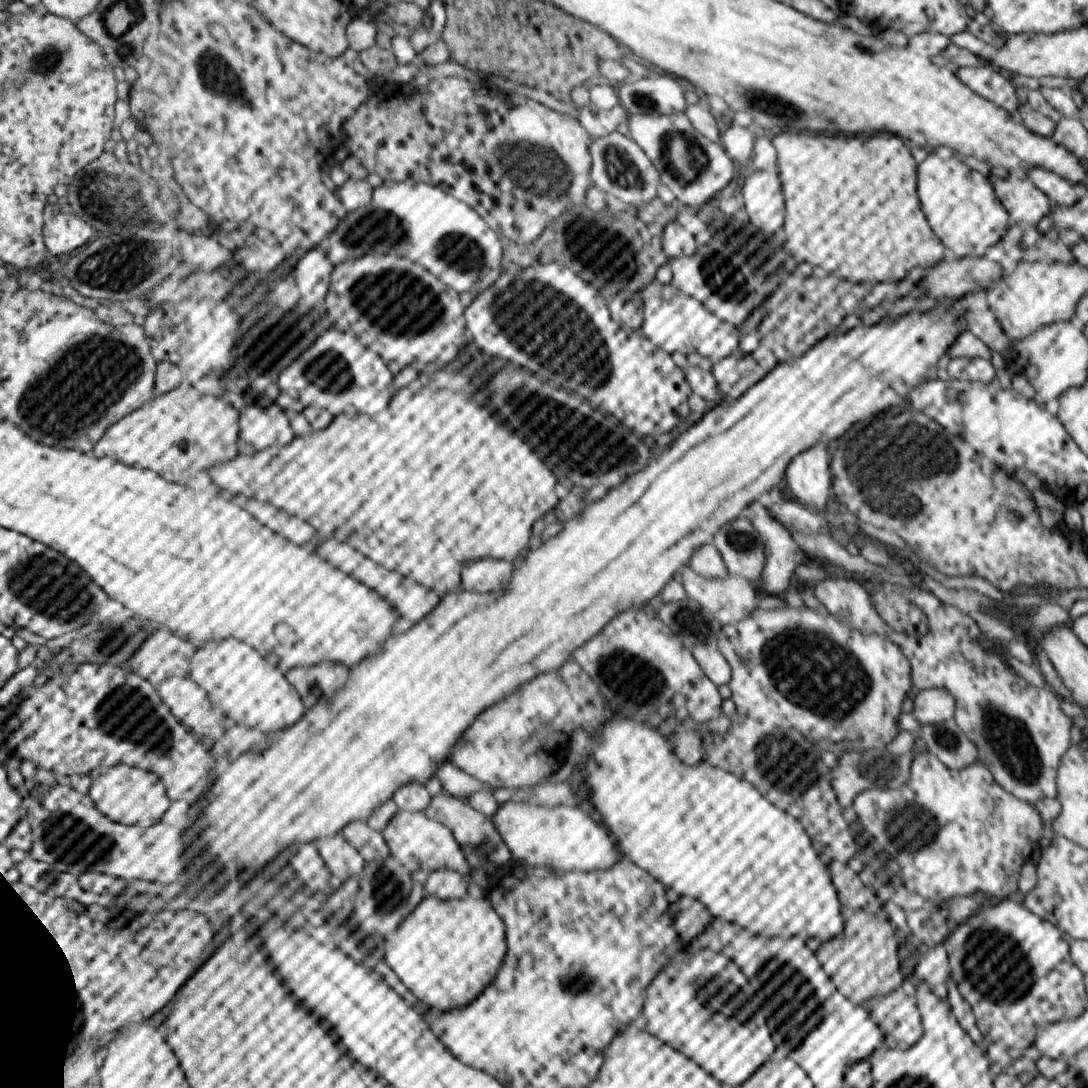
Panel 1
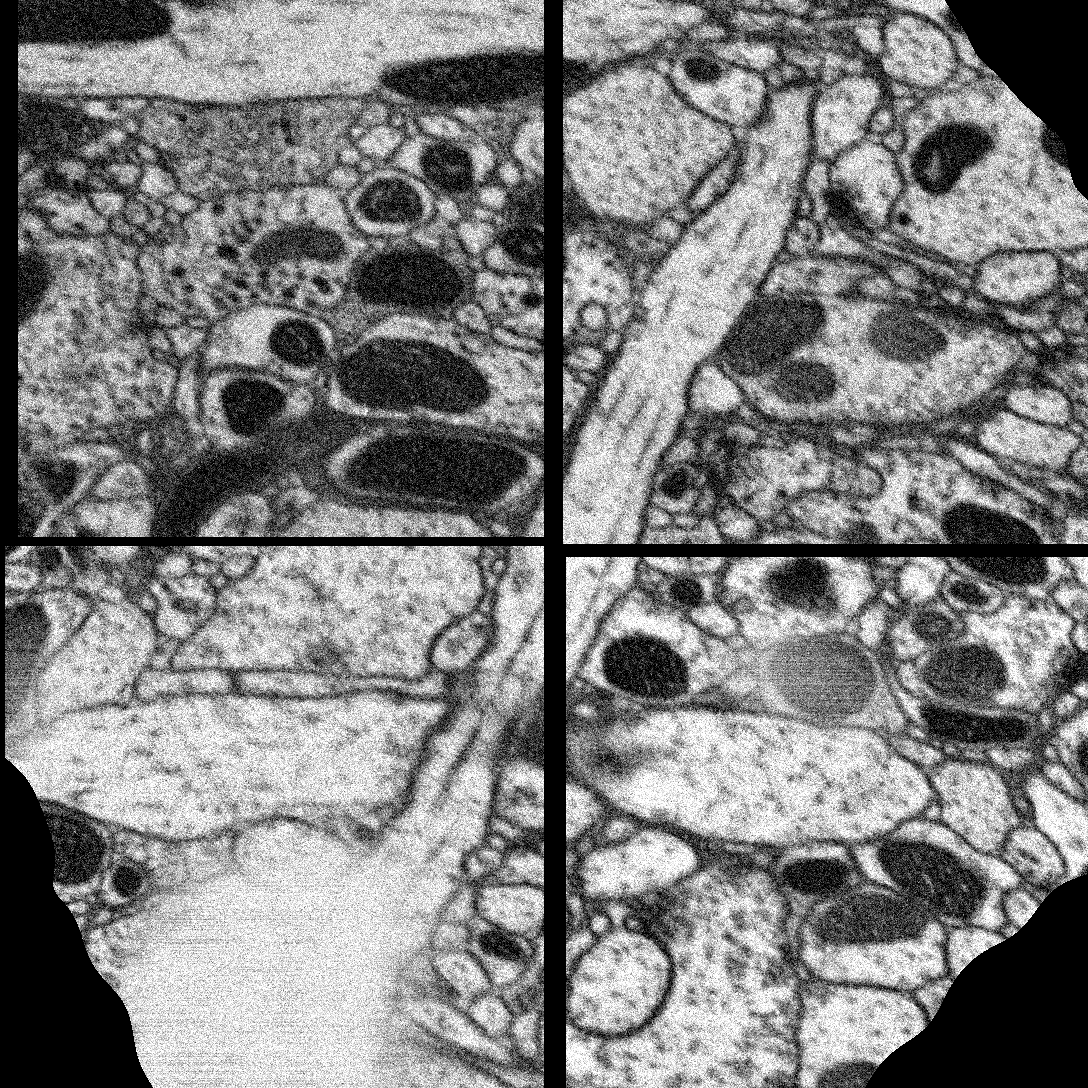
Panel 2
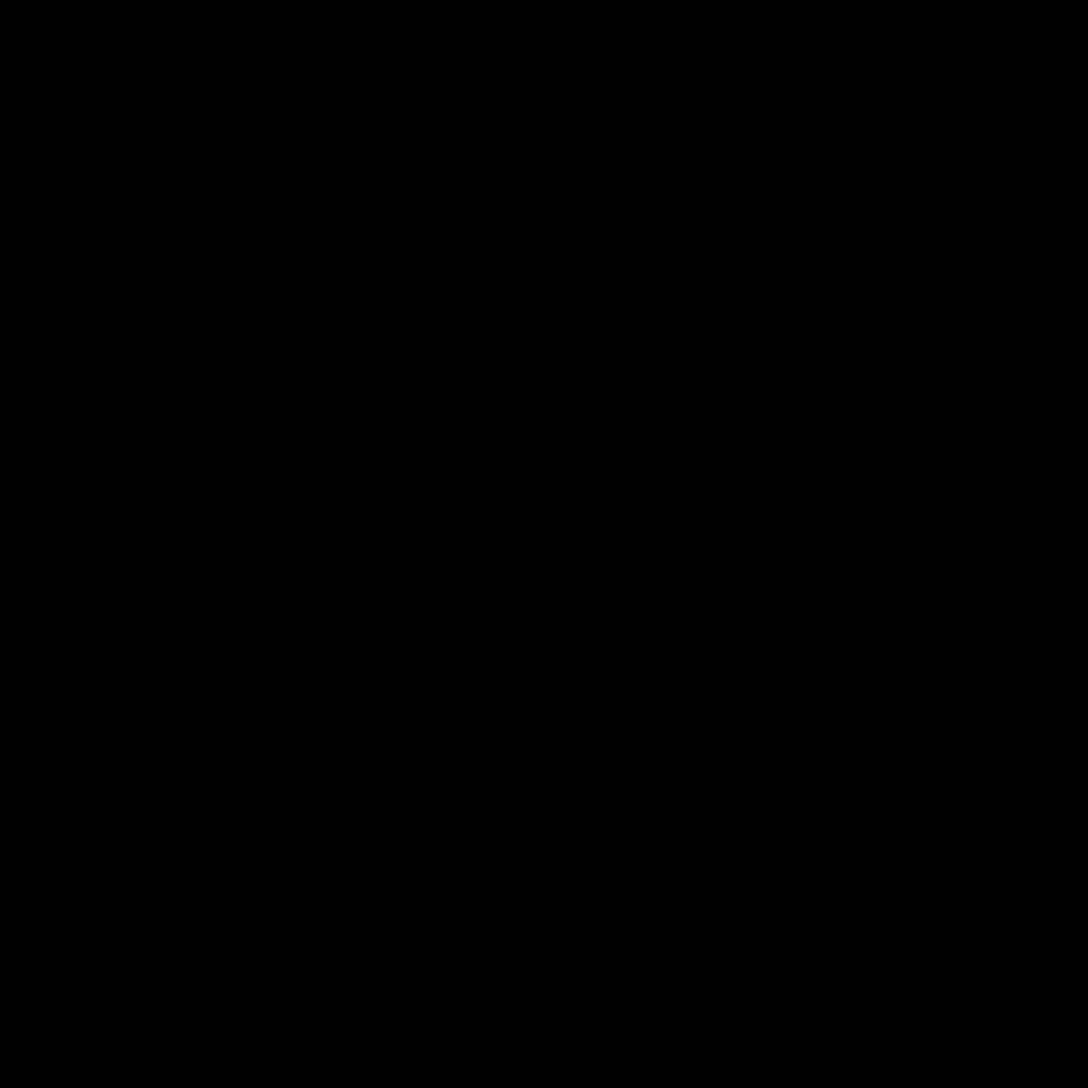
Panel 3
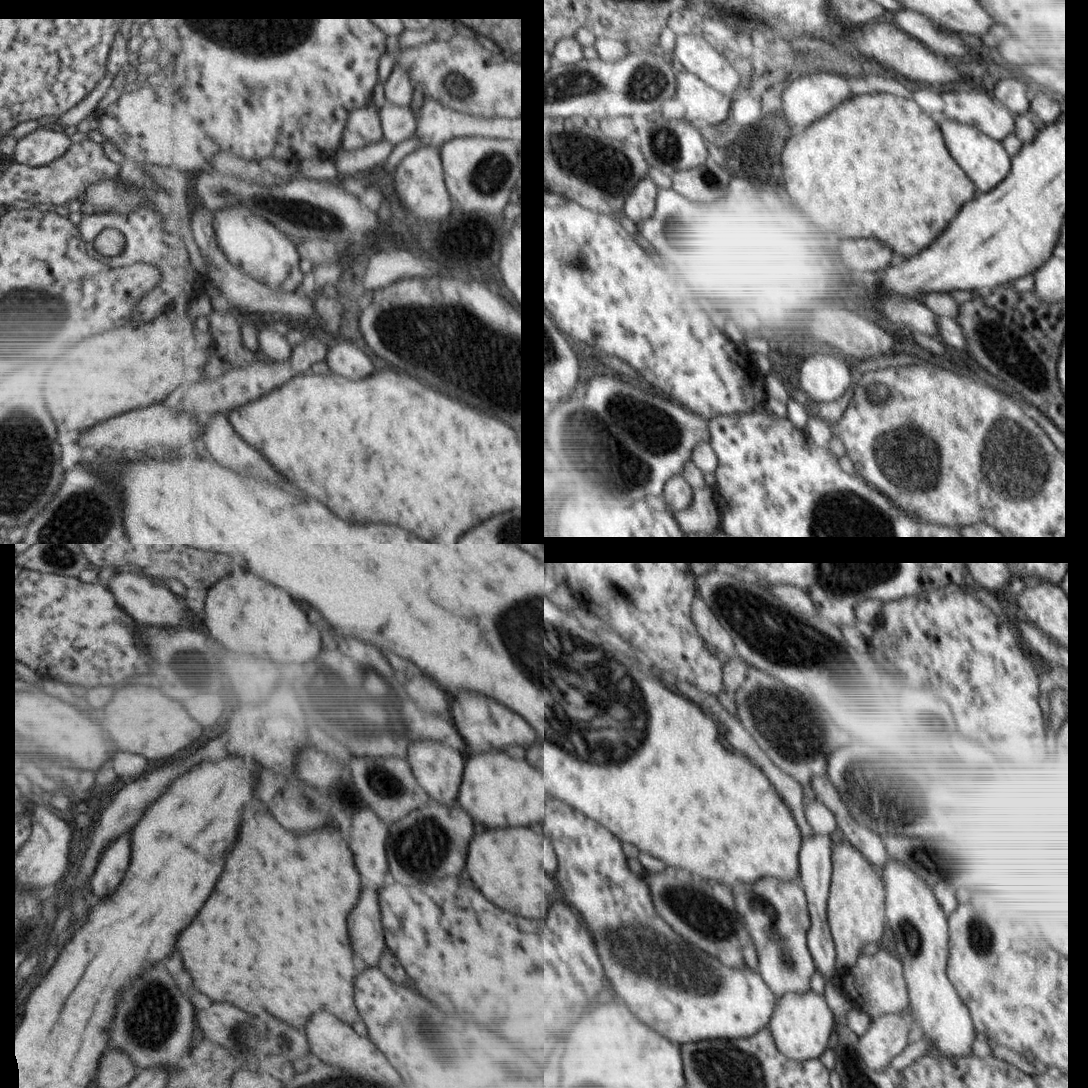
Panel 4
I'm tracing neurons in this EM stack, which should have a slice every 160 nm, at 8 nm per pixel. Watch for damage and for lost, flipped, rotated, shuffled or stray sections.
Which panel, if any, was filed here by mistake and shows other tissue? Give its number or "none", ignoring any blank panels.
none

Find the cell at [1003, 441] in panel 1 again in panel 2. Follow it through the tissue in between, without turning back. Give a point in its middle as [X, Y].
[816, 276]

